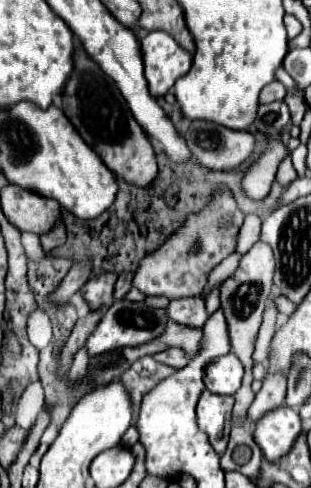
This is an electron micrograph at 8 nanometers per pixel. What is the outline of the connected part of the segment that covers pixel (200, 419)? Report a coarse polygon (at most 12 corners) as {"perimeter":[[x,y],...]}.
{"perimeter":[[203,390],[197,424],[223,454],[229,444],[233,396]]}

